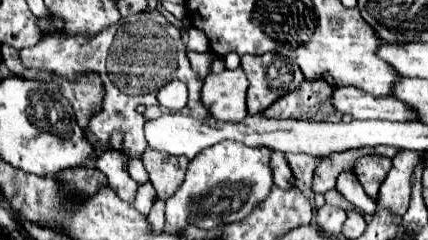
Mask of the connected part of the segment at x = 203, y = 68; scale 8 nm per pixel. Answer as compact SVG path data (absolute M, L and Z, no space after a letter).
M188 52L188 58L190 58L190 64L194 66L192 70L204 80L210 72L212 72L212 62L214 62L214 58L212 58L212 54L194 54L194 52Z

